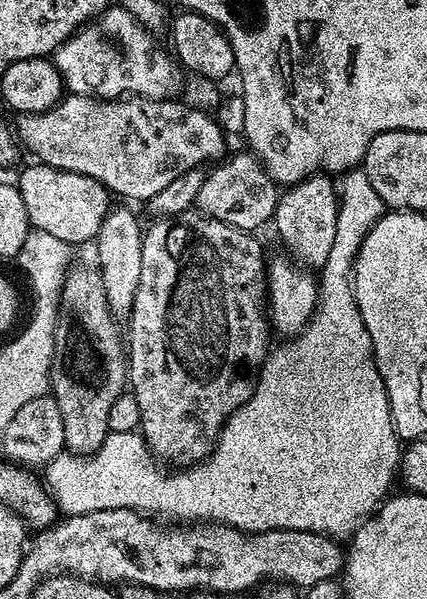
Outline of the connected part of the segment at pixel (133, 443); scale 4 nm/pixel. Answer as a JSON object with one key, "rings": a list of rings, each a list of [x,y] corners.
{"rings":[[[361,169],[345,172],[337,184],[338,192],[338,212],[336,213],[336,238],[332,241],[332,249],[328,253],[328,261],[320,269],[320,284],[318,305],[314,308],[314,314],[307,321],[306,326],[293,336],[283,347],[275,346],[267,354],[265,361],[262,362],[262,369],[258,372],[257,380],[254,384],[252,397],[232,417],[228,419],[222,432],[218,435],[218,442],[214,445],[214,450],[210,456],[203,459],[201,463],[195,463],[189,467],[171,470],[169,475],[166,470],[160,466],[159,460],[150,454],[150,447],[141,434],[129,431],[128,433],[116,433],[111,431],[106,439],[96,449],[96,453],[87,455],[72,455],[63,453],[56,456],[51,463],[47,463],[44,468],[44,482],[46,490],[58,505],[59,512],[63,516],[83,515],[84,513],[96,513],[100,509],[132,509],[141,511],[144,515],[151,517],[162,517],[158,515],[167,515],[170,521],[213,521],[224,523],[227,527],[238,527],[247,533],[257,533],[259,531],[272,531],[279,527],[300,527],[303,529],[334,529],[342,523],[342,519],[351,525],[365,523],[379,507],[384,500],[391,494],[390,486],[396,483],[396,472],[399,470],[402,462],[403,448],[400,446],[400,440],[390,412],[390,402],[384,381],[378,372],[378,366],[374,360],[374,350],[372,341],[368,337],[368,329],[360,317],[360,309],[356,305],[354,296],[354,262],[360,253],[360,245],[364,245],[364,237],[372,229],[372,225],[387,210],[386,203],[380,201],[380,193],[376,193],[376,188],[372,186],[372,181],[368,181],[368,173]]]}

